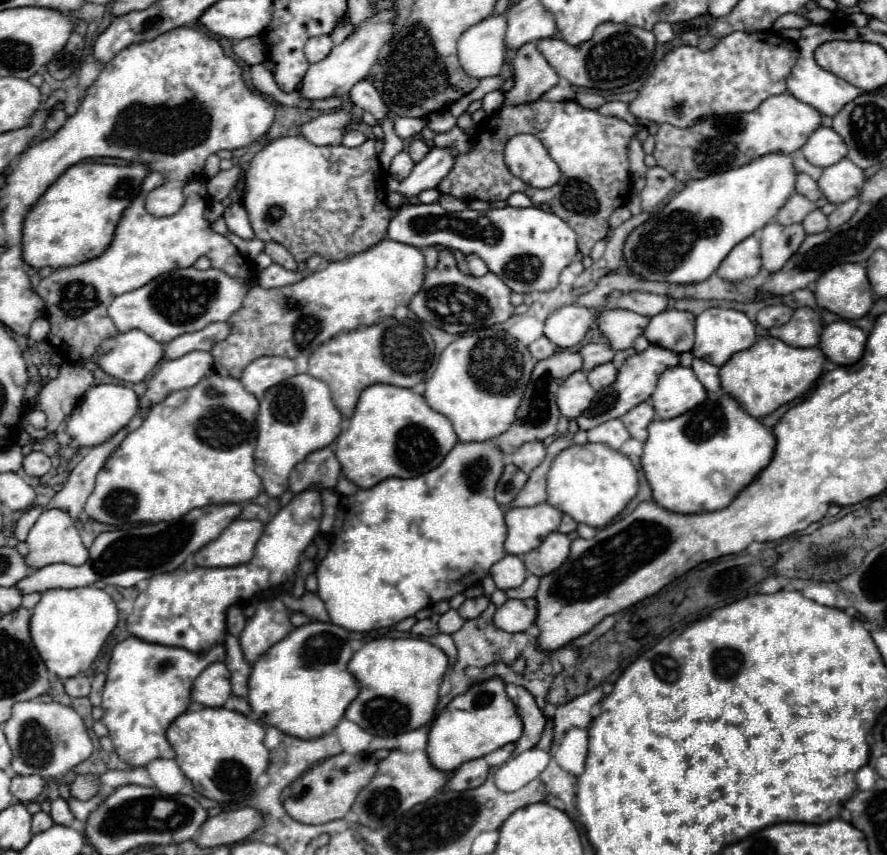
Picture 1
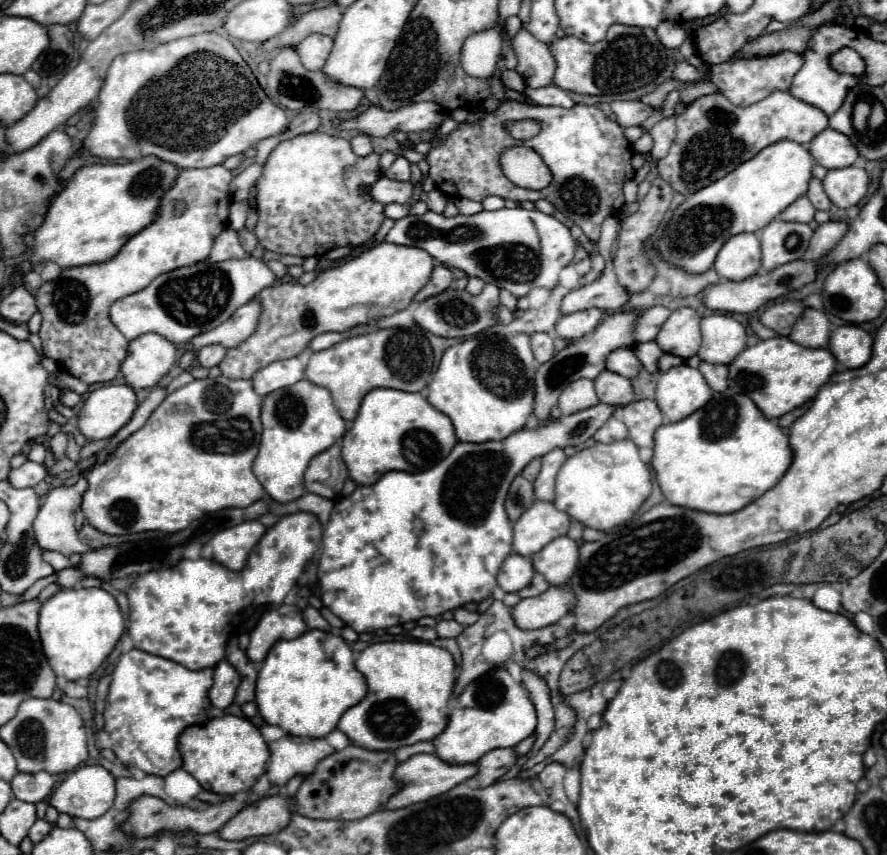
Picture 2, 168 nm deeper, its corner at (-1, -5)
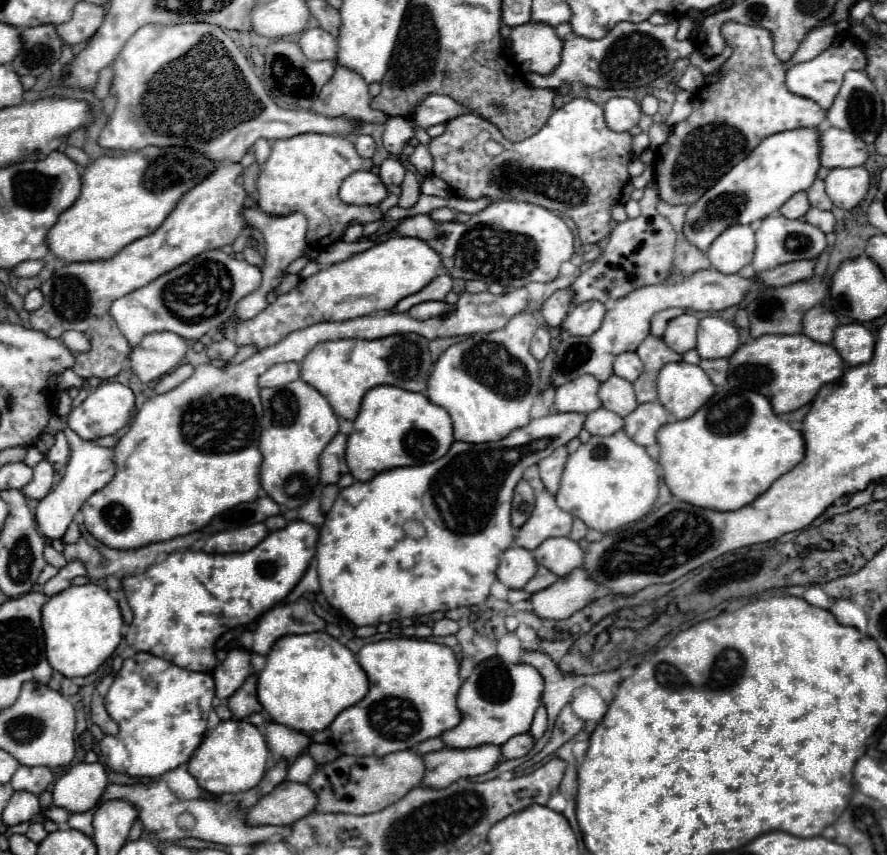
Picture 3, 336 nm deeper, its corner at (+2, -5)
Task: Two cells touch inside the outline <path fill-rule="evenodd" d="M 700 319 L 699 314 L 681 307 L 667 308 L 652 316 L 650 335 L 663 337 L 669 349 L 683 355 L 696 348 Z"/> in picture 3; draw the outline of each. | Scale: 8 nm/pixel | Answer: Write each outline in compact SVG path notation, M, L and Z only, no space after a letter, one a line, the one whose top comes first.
M681 307L667 308L666 310L657 312L652 316L650 335L662 337L669 322L673 320L673 318L677 318L677 316L681 316L681 314L686 312L687 310Z
M686 312L673 318L662 336L666 346L682 355L696 348L700 319L701 316L695 312Z

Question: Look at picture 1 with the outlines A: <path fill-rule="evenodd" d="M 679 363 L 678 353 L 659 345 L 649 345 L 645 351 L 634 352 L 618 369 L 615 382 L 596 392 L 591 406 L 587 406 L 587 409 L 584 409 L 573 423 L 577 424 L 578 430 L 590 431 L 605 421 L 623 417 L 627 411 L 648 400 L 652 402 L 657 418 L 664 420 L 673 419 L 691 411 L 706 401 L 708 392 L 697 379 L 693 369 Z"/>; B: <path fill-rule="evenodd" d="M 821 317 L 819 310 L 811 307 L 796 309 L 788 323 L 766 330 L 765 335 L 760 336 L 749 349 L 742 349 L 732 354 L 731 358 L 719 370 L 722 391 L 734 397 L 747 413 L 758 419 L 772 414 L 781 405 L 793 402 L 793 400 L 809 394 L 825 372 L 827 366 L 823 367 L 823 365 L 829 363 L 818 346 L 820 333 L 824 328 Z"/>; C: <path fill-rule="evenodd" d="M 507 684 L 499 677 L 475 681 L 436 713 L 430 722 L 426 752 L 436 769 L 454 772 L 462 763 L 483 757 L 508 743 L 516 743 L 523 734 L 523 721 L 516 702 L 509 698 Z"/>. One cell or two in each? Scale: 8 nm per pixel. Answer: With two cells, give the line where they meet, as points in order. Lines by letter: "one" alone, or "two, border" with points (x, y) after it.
A: two, border (679, 364), (669, 366), (658, 377), (650, 399)
B: two, border (765, 335), (780, 338), (792, 346), (817, 346)
C: one

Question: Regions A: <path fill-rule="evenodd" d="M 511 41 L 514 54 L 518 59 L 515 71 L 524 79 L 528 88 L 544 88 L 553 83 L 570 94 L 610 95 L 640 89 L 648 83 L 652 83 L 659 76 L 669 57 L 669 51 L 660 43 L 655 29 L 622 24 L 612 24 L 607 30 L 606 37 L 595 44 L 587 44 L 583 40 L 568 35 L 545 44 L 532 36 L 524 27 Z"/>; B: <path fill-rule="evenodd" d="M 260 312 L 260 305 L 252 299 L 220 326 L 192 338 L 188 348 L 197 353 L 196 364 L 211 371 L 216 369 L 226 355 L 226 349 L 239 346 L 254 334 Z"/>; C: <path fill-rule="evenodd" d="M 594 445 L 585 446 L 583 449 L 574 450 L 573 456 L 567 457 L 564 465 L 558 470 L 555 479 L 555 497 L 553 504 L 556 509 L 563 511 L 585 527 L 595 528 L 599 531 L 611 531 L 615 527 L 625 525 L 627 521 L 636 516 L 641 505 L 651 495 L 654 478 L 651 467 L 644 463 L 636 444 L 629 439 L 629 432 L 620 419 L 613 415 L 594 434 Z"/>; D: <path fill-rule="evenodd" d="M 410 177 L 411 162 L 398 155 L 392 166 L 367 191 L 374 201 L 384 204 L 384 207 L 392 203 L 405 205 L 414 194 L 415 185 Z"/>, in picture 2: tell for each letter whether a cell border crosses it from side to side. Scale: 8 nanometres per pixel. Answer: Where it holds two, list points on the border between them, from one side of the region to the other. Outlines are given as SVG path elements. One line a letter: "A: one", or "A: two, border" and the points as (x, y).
A: two, border (549, 44), (548, 48), (555, 63), (553, 82)
B: two, border (226, 348), (221, 344), (205, 345), (196, 352)
C: two, border (628, 439), (617, 439), (609, 443), (595, 442)
D: two, border (382, 174), (396, 180), (409, 181)

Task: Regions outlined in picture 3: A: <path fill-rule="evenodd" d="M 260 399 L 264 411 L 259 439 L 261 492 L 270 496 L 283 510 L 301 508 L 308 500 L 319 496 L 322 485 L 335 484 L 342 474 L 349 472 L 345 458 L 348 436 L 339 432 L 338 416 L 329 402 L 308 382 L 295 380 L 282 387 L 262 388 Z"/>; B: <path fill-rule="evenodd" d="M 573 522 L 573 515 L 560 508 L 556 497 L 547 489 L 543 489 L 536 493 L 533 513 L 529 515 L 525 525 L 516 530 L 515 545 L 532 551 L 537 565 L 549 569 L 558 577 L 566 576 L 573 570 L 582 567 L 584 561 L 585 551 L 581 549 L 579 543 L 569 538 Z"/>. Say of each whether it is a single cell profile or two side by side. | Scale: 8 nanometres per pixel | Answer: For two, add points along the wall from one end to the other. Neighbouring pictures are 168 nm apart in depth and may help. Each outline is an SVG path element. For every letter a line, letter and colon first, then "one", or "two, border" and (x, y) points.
A: two, border (339, 432), (328, 442), (319, 456), (319, 480), (322, 484)
B: two, border (568, 537), (547, 537), (531, 550)

